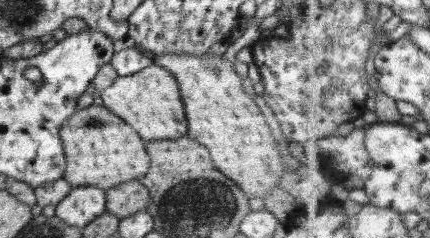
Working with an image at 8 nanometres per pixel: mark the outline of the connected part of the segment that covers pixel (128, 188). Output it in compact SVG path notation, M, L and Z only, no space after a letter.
M139 180L125 182L106 192L106 211L120 219L147 210L150 204L149 190Z

